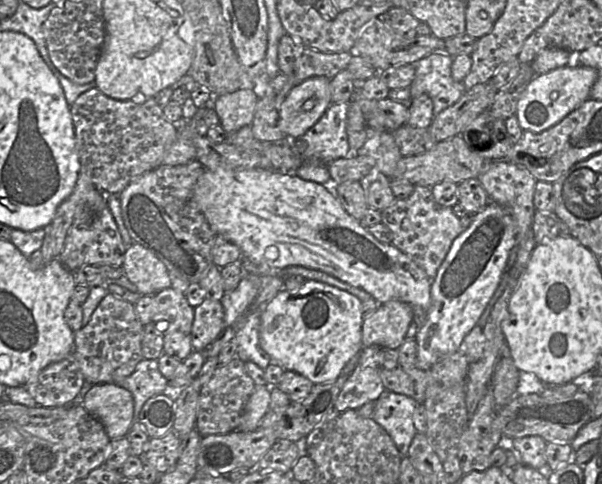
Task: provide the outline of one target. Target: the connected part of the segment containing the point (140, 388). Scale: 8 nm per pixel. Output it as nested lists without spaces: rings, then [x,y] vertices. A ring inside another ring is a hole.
[[[143,359],[134,372],[114,381],[115,384],[127,389],[133,396],[134,420],[137,420],[144,403],[150,398],[164,394],[168,380],[161,374],[156,359]]]

